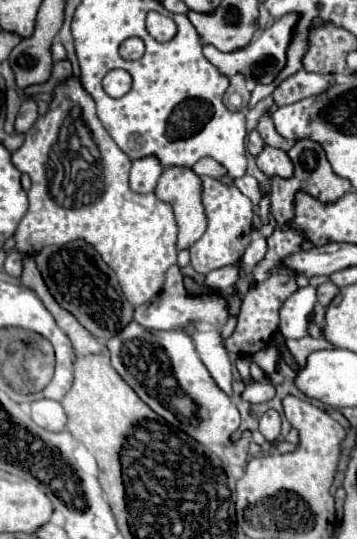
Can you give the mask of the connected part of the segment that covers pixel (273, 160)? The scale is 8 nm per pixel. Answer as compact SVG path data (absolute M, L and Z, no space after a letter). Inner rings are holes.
M264 147L264 151L256 157L256 163L266 177L292 177L292 161L282 149Z

